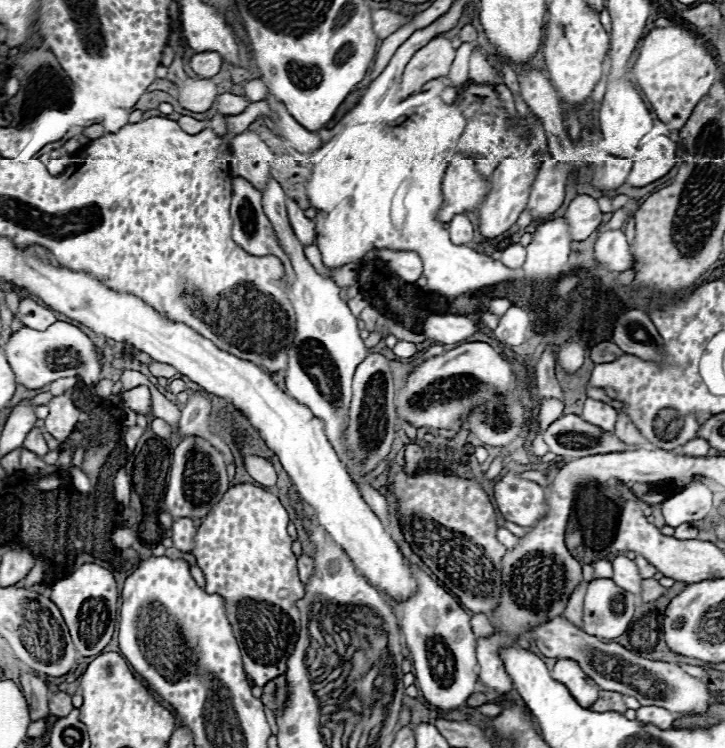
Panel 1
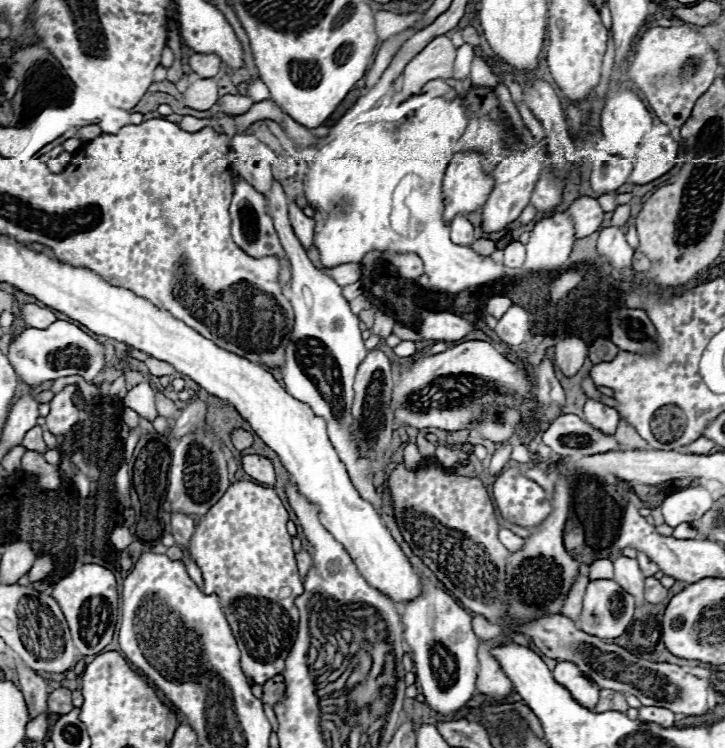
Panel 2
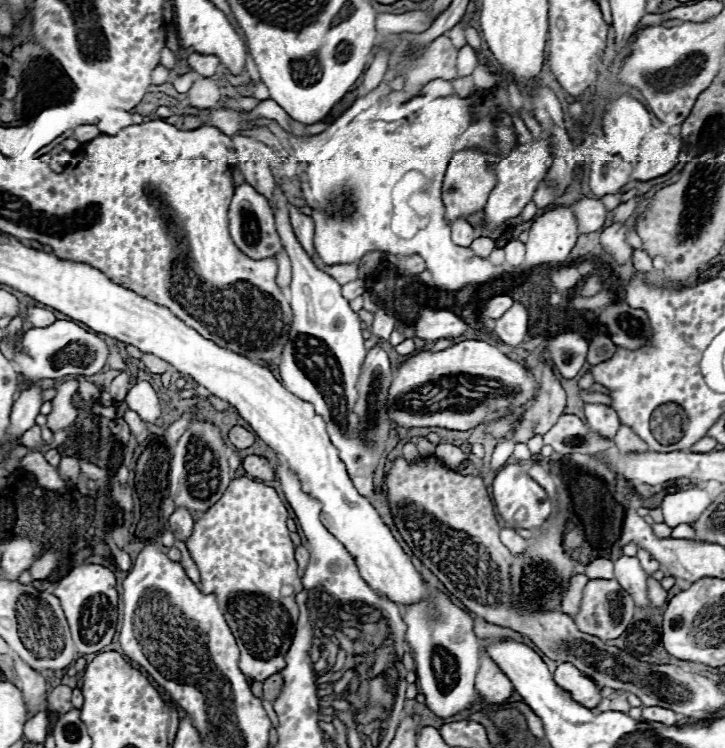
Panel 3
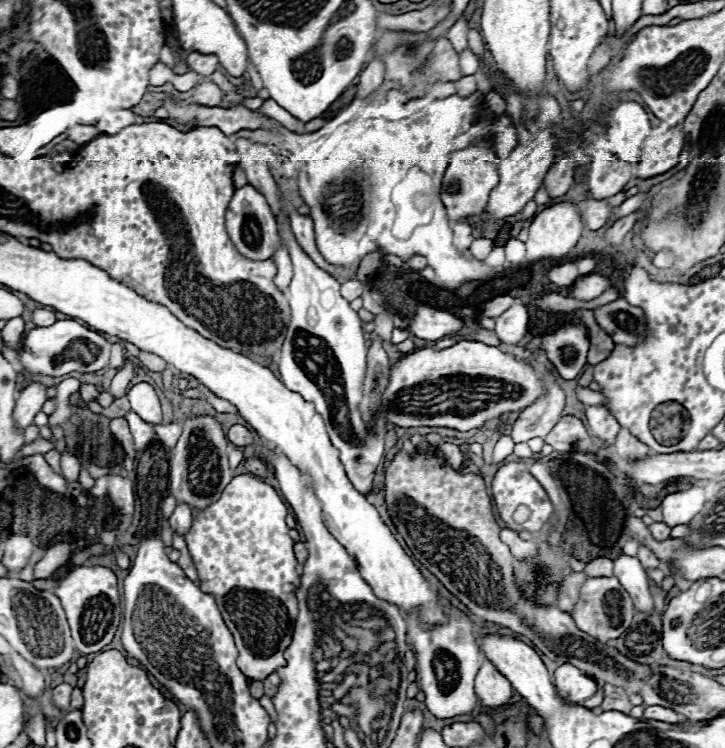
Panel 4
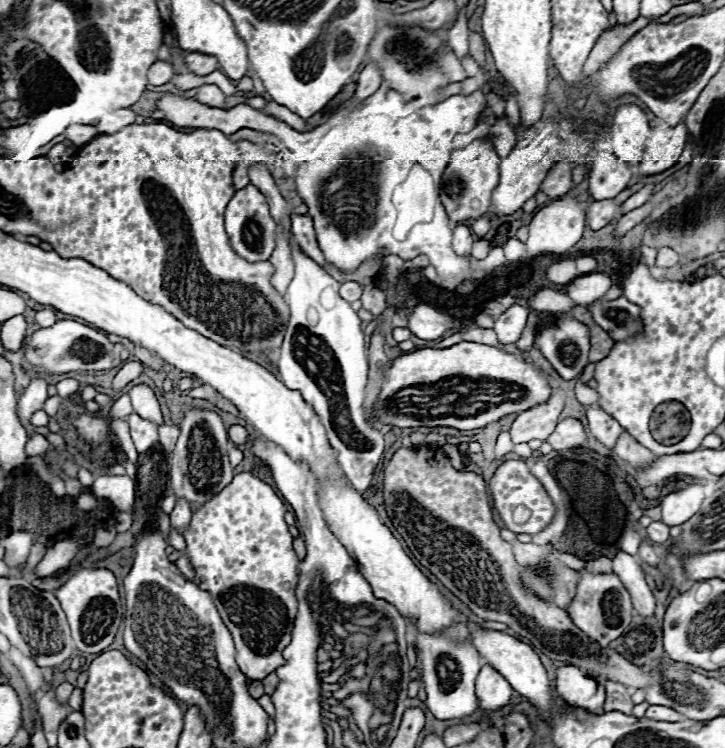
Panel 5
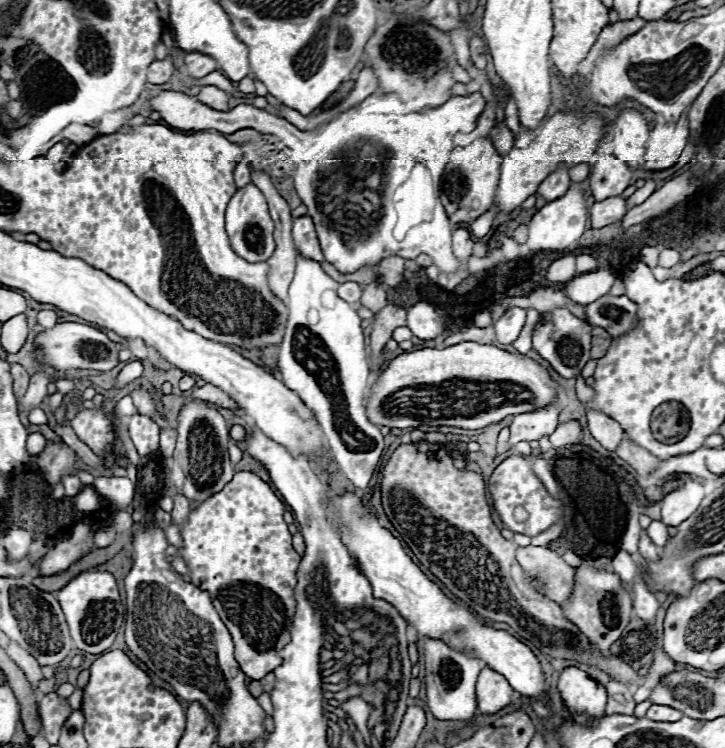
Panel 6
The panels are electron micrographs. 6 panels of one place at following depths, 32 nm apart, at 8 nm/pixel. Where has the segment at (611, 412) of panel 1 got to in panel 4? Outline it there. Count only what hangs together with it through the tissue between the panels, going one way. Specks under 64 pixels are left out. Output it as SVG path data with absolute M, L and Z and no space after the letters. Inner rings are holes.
M586 406L586 418L594 436L608 444L614 442L616 434L620 432L620 424L606 406Z

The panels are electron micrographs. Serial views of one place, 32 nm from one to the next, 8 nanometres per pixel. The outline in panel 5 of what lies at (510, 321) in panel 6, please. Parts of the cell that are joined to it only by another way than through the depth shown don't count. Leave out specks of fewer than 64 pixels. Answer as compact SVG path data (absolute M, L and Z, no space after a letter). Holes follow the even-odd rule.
M520 304L510 306L502 316L498 316L494 330L498 334L500 344L516 344L524 332L526 320L528 320L528 308Z

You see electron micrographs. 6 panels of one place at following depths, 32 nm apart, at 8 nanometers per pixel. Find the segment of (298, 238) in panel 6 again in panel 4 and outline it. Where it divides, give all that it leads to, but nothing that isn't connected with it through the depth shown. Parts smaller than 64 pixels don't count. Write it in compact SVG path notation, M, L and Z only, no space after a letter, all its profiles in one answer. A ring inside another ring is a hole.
M290 208L290 224L292 224L292 232L298 240L298 244L302 246L302 250L322 268L326 270L326 262L324 258L320 256L320 252L316 250L316 244L314 244L314 224L312 224L312 218L310 216L304 216L304 214L298 214L296 208Z

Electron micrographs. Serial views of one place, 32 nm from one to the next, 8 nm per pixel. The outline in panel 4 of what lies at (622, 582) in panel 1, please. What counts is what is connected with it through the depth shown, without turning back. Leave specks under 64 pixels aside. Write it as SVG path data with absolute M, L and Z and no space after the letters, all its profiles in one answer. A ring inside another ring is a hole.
M618 556L614 560L614 576L620 580L622 588L630 592L636 610L640 612L650 612L654 608L652 596L648 590L648 574L634 556Z

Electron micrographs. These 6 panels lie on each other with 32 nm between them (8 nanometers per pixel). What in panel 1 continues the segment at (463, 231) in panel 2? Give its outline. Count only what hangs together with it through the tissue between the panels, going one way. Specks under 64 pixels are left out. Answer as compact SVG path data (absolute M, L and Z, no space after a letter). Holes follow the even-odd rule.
M456 214L450 222L448 222L448 232L450 232L450 240L454 244L468 244L472 242L472 222L466 218L466 214Z

